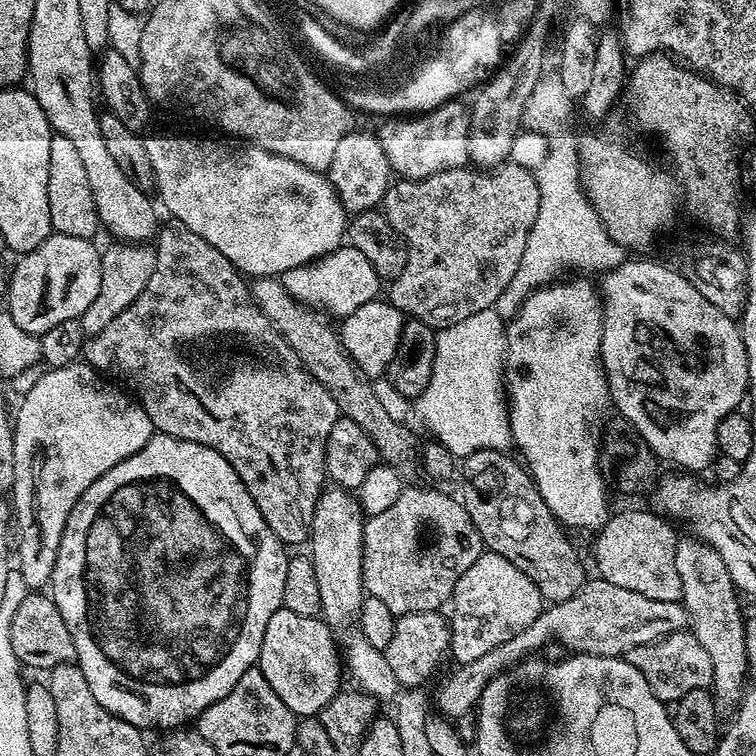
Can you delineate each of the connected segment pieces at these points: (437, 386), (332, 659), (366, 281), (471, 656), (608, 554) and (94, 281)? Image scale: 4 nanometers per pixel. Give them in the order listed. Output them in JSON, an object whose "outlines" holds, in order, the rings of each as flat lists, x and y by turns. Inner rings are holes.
{"outlines":[[[495,307,482,310,478,314,470,314,470,318,462,318,462,322,437,331,434,374,430,374,430,382,418,398,418,416,420,412,425,426,436,435,433,436,435,443,445,447,455,458,463,458,487,448,504,450,512,444,504,371,507,351,506,322,497,314]],[[283,606,270,618,266,634,262,634,262,650,258,667,266,674,266,682,290,706,297,718,312,716,322,710,341,691,342,652,336,649,333,629,320,616,299,616]],[[339,246,309,264,286,270,282,279,284,289,299,304,307,304,310,308,323,310,333,317,337,316,336,318,354,314,358,306,366,306,366,302,377,299,379,292,376,291,382,288,382,281,374,266,370,266,367,258,351,246]],[[485,550,478,562,458,578,452,591,450,601,450,627,452,630,452,643,450,645,451,659,456,659,457,665,469,664,482,654,490,654,494,646,502,646,502,642,510,642,514,634,522,634,534,618,542,610,540,591,506,558]],[[647,511,609,515,608,521,595,533,599,579,634,590,634,594,642,594,646,598,658,598,658,602,680,600,684,591,675,562,678,533,663,515]],[[53,234,46,238,46,242,42,242,42,246,38,246,34,250,23,253,19,257,20,260,13,268,10,268,10,281,6,289,6,295,8,295,8,305,6,305,6,311,13,316,14,322,18,324,24,331,28,331,34,336,41,336,46,330,50,330,53,326,58,326,58,322,66,322,67,320,79,320,85,310,91,306,94,302,94,298,98,298,98,290,102,286,102,270,100,269,100,253,99,247,95,248,95,243,92,240,86,238,70,238,66,234]]]}

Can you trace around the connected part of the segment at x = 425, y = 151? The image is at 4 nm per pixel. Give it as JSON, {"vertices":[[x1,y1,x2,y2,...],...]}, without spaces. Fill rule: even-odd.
{"vertices":[[453,99,423,115,388,118,383,121,384,125,378,128,378,135,382,150,386,150,386,158,397,177,421,180,442,170,463,168,469,163,472,113,467,103,460,103,459,99]]}

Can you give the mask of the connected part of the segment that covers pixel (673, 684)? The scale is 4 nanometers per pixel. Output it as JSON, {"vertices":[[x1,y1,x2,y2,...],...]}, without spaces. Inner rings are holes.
{"vertices":[[691,630,675,632,661,640,650,642,646,646,634,646,634,650,626,653,626,659,650,682,650,690,658,699,665,702,675,702,682,698,682,694,690,694,690,690,711,689,712,666,710,654,706,654,702,642,694,638]]}

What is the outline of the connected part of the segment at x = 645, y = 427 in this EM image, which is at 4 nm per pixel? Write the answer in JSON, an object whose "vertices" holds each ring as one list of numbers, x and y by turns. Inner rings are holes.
{"vertices":[[628,258,616,268,607,269,603,276,604,281,599,281,598,284,604,310,599,347,600,363,604,366,604,377,608,380,608,393,612,395,615,411,620,411,632,423,629,425,648,443,648,449,652,451,653,456,661,461,669,460,670,463,680,467,677,469,687,470,692,474,700,474,703,468,704,471,711,469,712,462,718,455,716,446,718,422,722,418,726,418,726,414,737,411,741,407,740,403,746,400,748,359,746,358,746,346,744,345,744,333,741,325,733,317,722,314,722,310,718,310,718,306,714,306,714,302,706,302,702,293,675,267,667,268,666,265,659,264,656,260,632,260,632,258]]}

